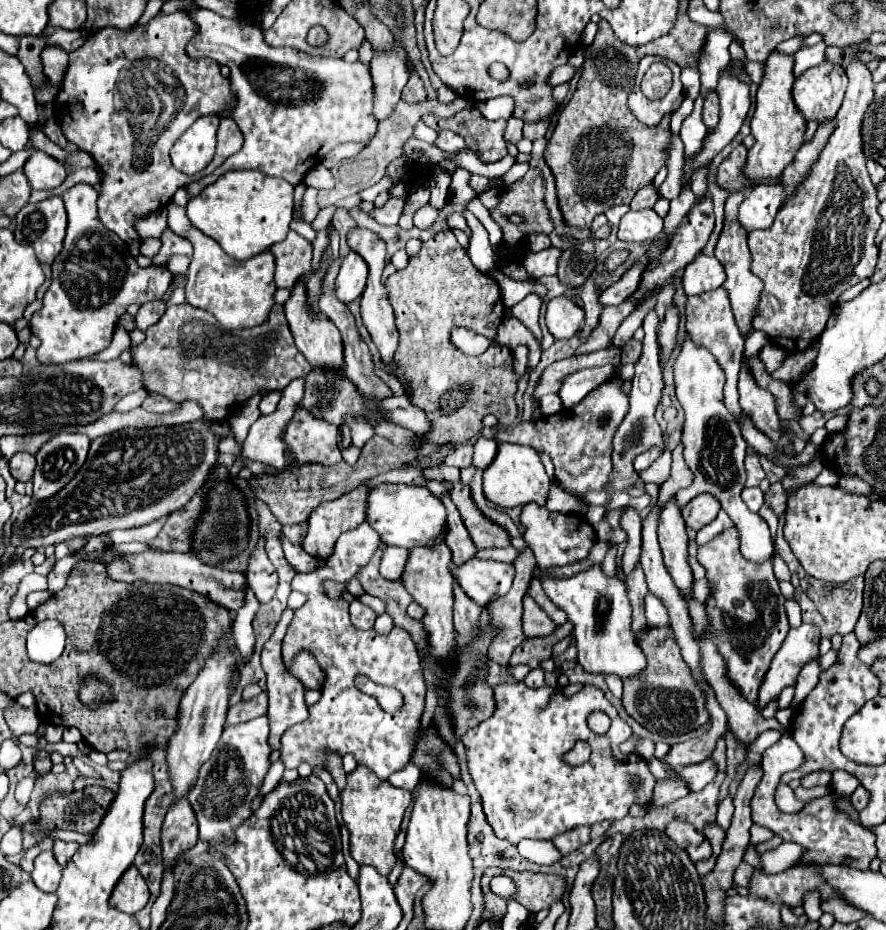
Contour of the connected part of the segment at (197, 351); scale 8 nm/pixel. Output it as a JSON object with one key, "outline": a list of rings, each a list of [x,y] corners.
{"outline":[[[188,303],[168,307],[164,317],[146,331],[142,345],[132,347],[132,359],[144,373],[144,385],[148,391],[162,393],[170,401],[196,401],[204,409],[204,419],[226,421],[230,411],[248,401],[254,395],[262,395],[264,389],[284,389],[292,379],[304,377],[312,365],[296,349],[292,341],[292,331],[288,327],[282,305],[274,305],[268,321],[252,329],[224,329],[210,313],[196,309]]]}

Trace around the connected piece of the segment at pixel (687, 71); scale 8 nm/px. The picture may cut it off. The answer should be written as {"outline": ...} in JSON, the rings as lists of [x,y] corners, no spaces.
{"outline":[[[684,67],[682,69],[682,85],[684,85],[684,93],[690,97],[690,99],[698,99],[700,95],[700,75],[696,69],[690,69],[690,67]]]}

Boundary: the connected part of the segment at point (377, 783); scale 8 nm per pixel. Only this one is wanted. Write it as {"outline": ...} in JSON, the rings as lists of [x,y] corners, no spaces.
{"outline":[[[358,765],[346,775],[346,789],[340,791],[342,817],[350,833],[350,855],[358,865],[372,865],[380,875],[390,875],[396,865],[394,839],[398,835],[406,807],[410,805],[410,791],[396,789],[388,781],[378,779],[366,767]]]}

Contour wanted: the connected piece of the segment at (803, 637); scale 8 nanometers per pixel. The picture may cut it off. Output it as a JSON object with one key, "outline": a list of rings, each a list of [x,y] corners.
{"outline":[[[802,623],[798,629],[788,631],[788,637],[784,639],[780,651],[774,655],[772,665],[760,687],[760,709],[768,701],[776,699],[784,687],[796,683],[796,677],[802,671],[802,667],[818,657],[818,645],[820,627],[816,625]]]}

